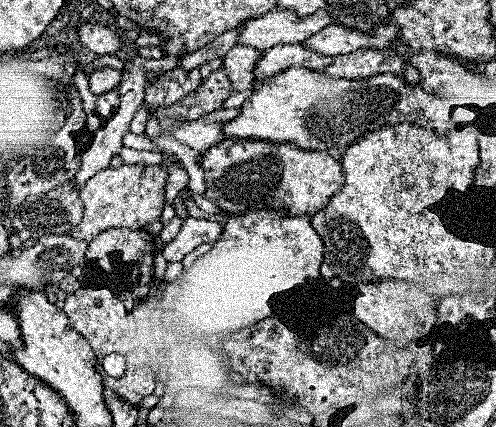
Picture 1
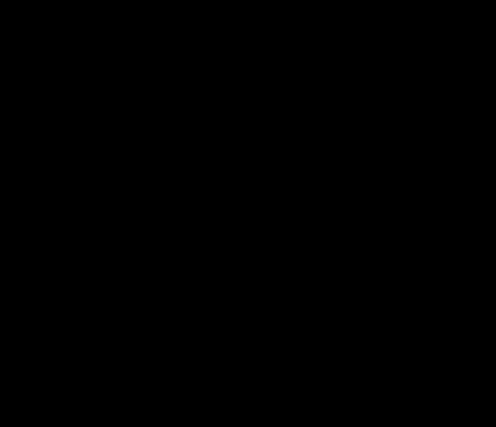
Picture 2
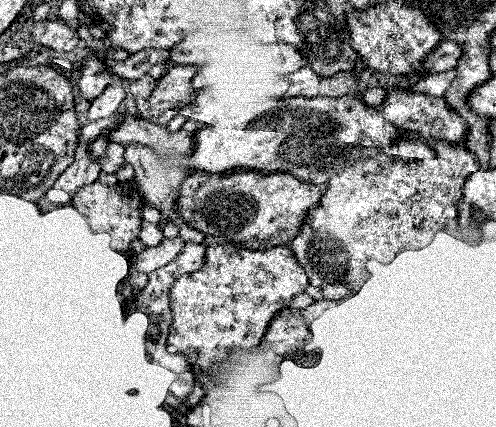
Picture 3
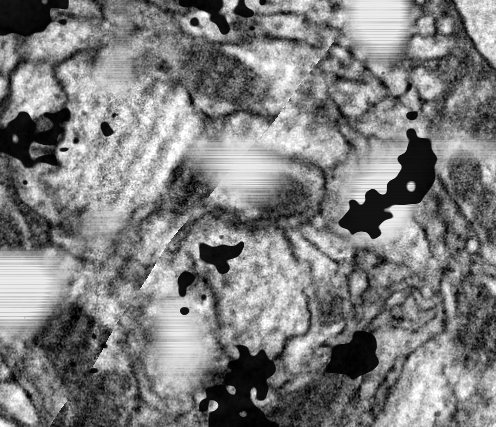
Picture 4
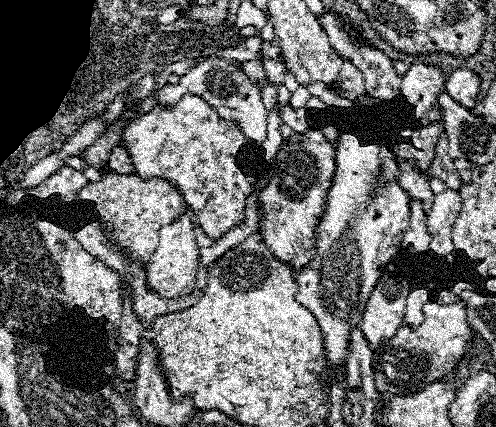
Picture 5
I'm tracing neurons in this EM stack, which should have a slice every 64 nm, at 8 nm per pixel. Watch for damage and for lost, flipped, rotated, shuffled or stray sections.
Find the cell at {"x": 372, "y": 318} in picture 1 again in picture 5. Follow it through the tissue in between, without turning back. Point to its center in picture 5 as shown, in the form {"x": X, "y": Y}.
{"x": 171, "y": 271}

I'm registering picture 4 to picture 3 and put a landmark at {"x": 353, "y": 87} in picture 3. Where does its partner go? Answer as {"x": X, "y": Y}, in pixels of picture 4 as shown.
{"x": 147, "y": 17}

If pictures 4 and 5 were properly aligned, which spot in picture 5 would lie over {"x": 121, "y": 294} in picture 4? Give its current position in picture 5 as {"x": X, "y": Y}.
{"x": 99, "y": 287}

